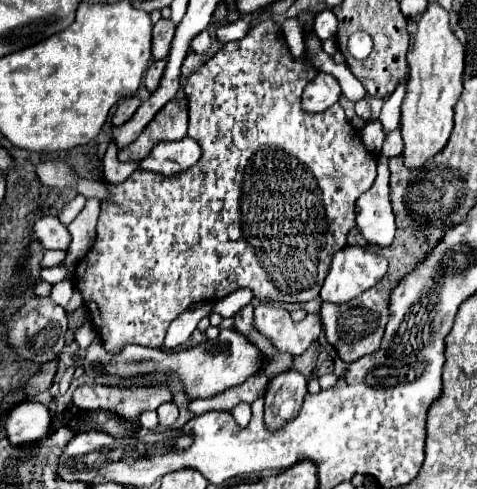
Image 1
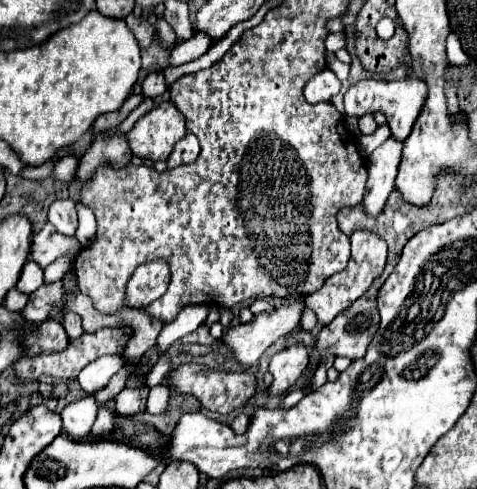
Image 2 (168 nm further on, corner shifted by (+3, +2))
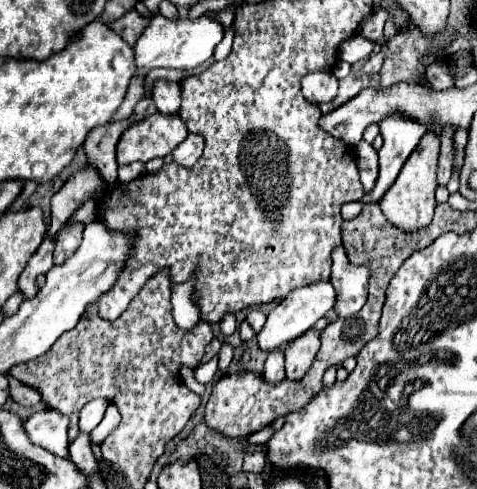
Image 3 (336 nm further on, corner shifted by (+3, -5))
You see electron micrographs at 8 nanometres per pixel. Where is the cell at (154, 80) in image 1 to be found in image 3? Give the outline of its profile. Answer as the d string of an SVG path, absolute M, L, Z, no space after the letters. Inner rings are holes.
M157 80L153 88L153 102L161 114L179 114L181 86L169 80Z

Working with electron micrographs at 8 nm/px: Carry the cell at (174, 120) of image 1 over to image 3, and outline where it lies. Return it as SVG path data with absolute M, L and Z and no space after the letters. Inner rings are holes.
M153 114L127 128L117 144L119 166L131 162L149 162L173 152L187 138L189 130L179 116Z

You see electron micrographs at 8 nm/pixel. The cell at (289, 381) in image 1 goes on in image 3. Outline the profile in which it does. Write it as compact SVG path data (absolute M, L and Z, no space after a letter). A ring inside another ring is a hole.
M309 330L303 336L297 336L297 340L291 340L285 348L285 372L289 380L299 380L305 376L305 372L311 368L311 362L321 346L321 332Z

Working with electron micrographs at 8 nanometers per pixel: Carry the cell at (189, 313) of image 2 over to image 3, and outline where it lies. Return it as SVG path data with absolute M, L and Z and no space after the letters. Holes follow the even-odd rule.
M195 274L183 284L171 284L171 290L173 290L173 296L171 296L173 318L175 318L177 326L183 328L183 330L191 330L201 318L199 308L193 306L193 302L191 302L193 286L195 286Z

